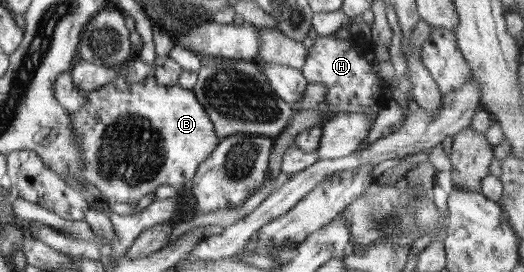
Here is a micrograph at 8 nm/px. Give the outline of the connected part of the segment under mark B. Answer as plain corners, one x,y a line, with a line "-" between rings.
118,72
117,76
95,90
87,92
87,102
79,109
70,112
71,127
81,147
81,175
95,185
102,197
118,203
136,203
160,185
176,188
188,185
202,163
220,143
214,132
213,122
198,103
192,90
175,84
158,84
156,76
146,76
142,81
129,82
127,75

